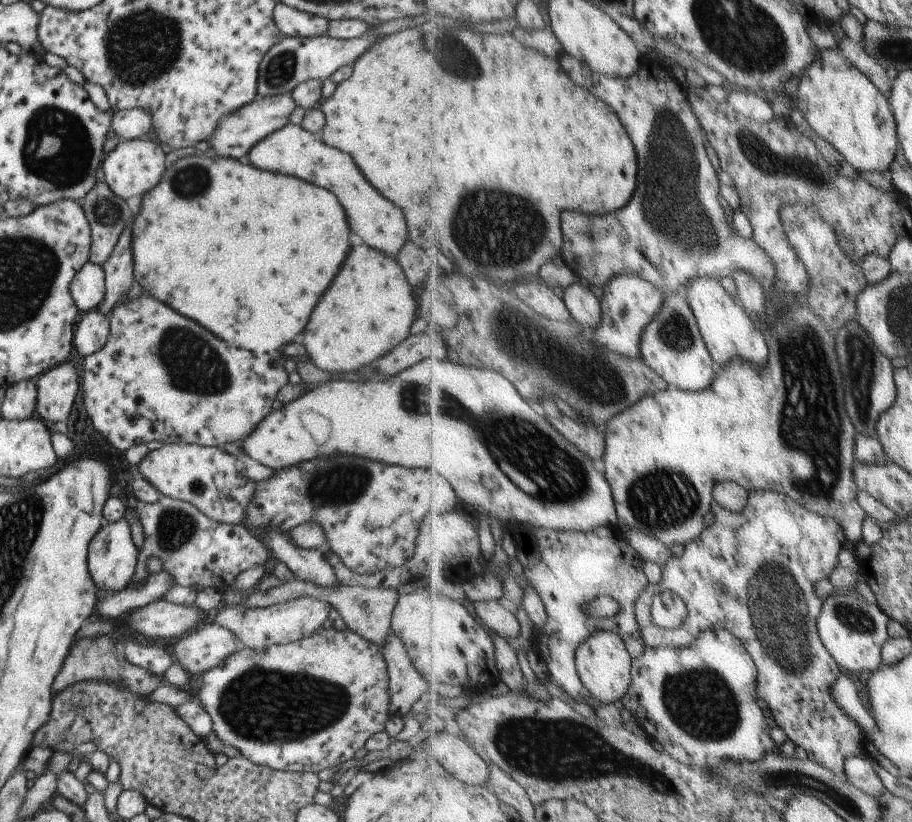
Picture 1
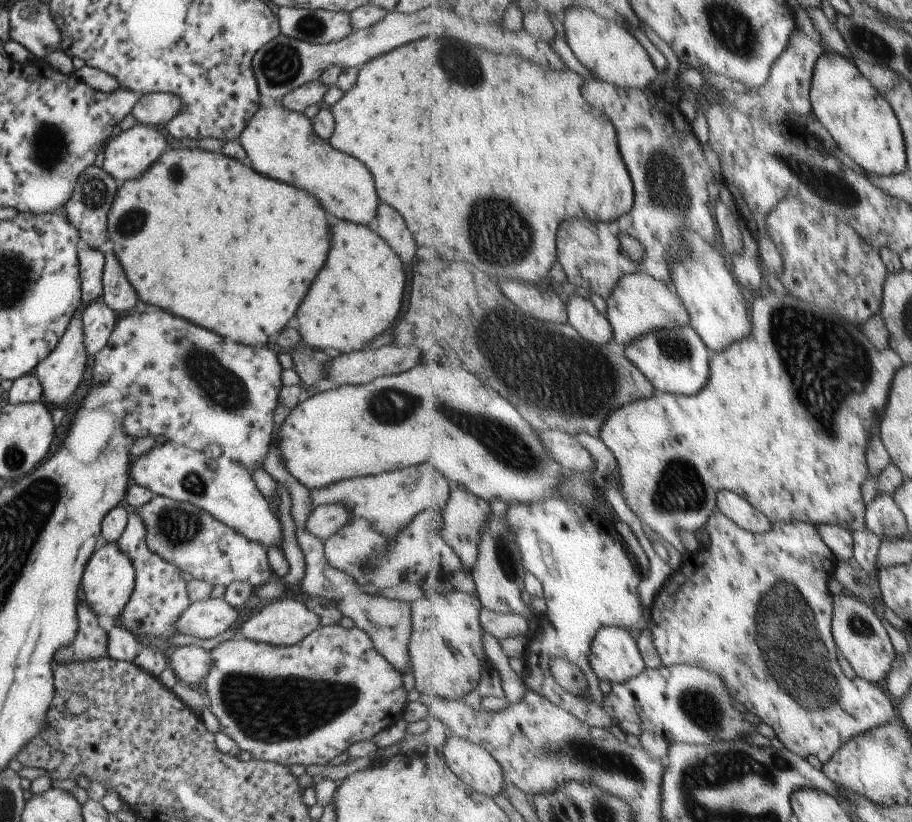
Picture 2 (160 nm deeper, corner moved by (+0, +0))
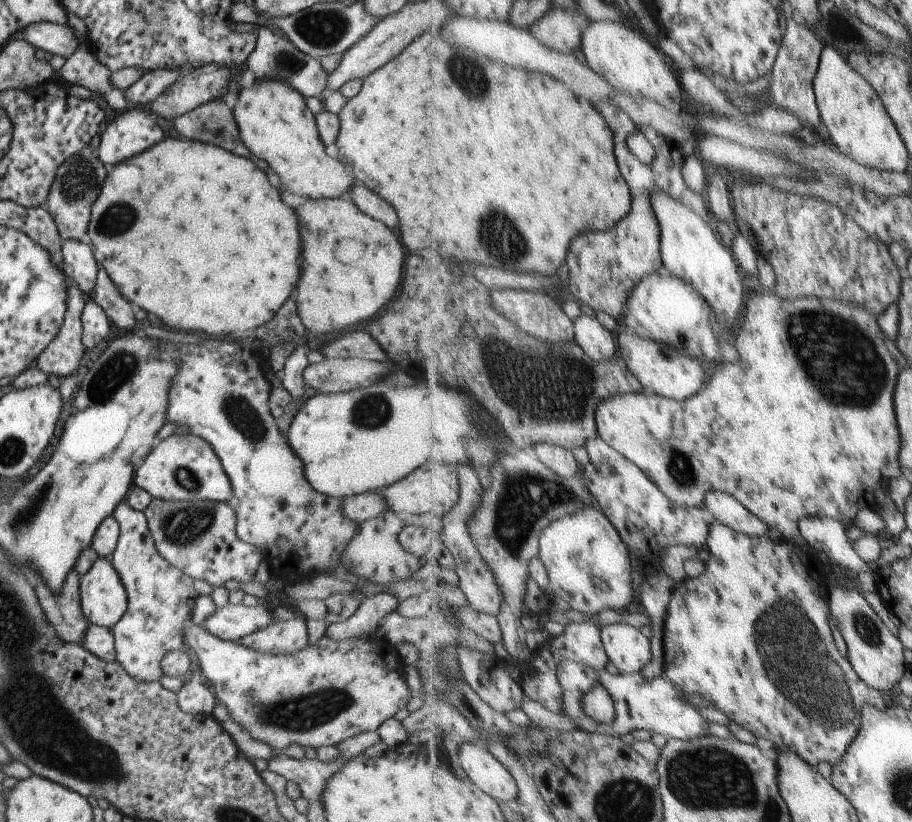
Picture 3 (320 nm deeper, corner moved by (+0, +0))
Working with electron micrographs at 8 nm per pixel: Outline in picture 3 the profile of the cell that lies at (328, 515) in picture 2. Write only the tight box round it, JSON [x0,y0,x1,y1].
[341,492,387,524]

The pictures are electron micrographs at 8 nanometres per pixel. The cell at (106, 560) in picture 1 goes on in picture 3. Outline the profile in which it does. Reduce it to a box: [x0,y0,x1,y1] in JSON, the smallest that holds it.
[78,557,126,629]

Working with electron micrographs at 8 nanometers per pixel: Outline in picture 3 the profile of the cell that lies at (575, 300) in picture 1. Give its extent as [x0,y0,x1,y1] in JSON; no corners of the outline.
[573,313,619,362]

